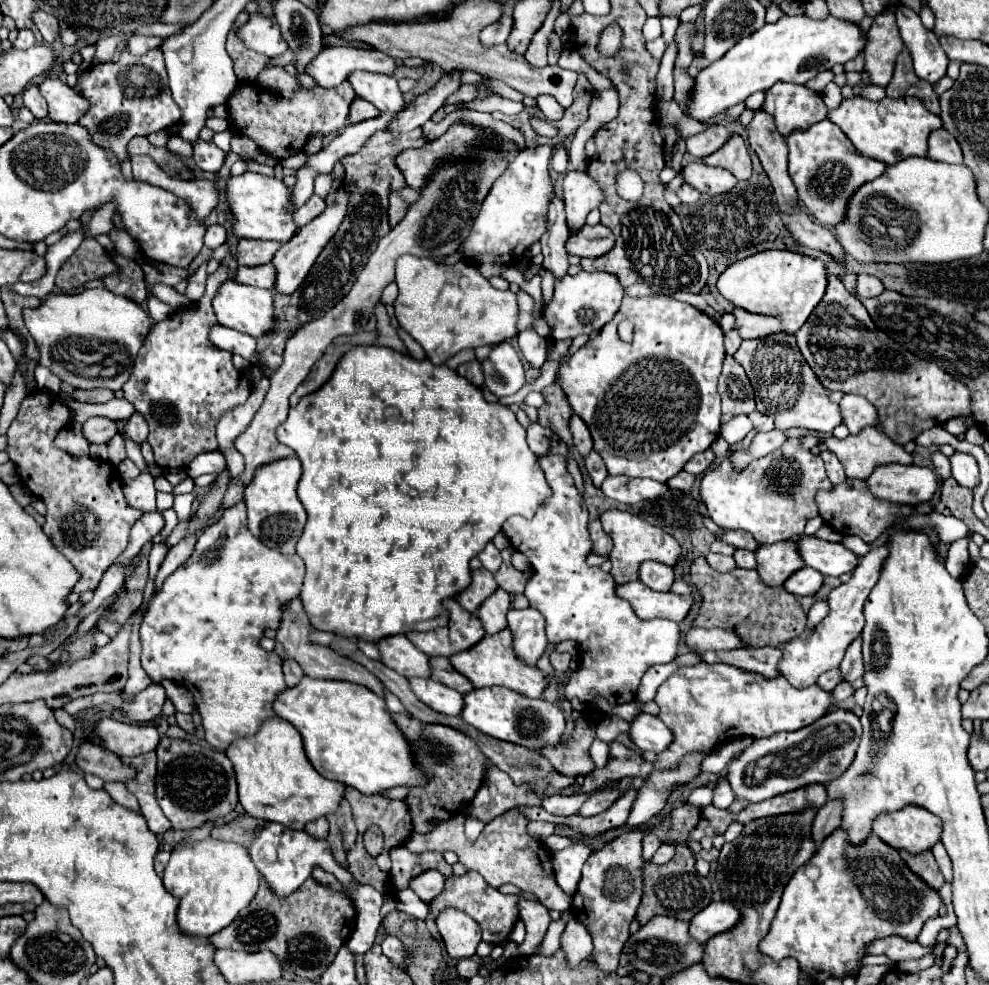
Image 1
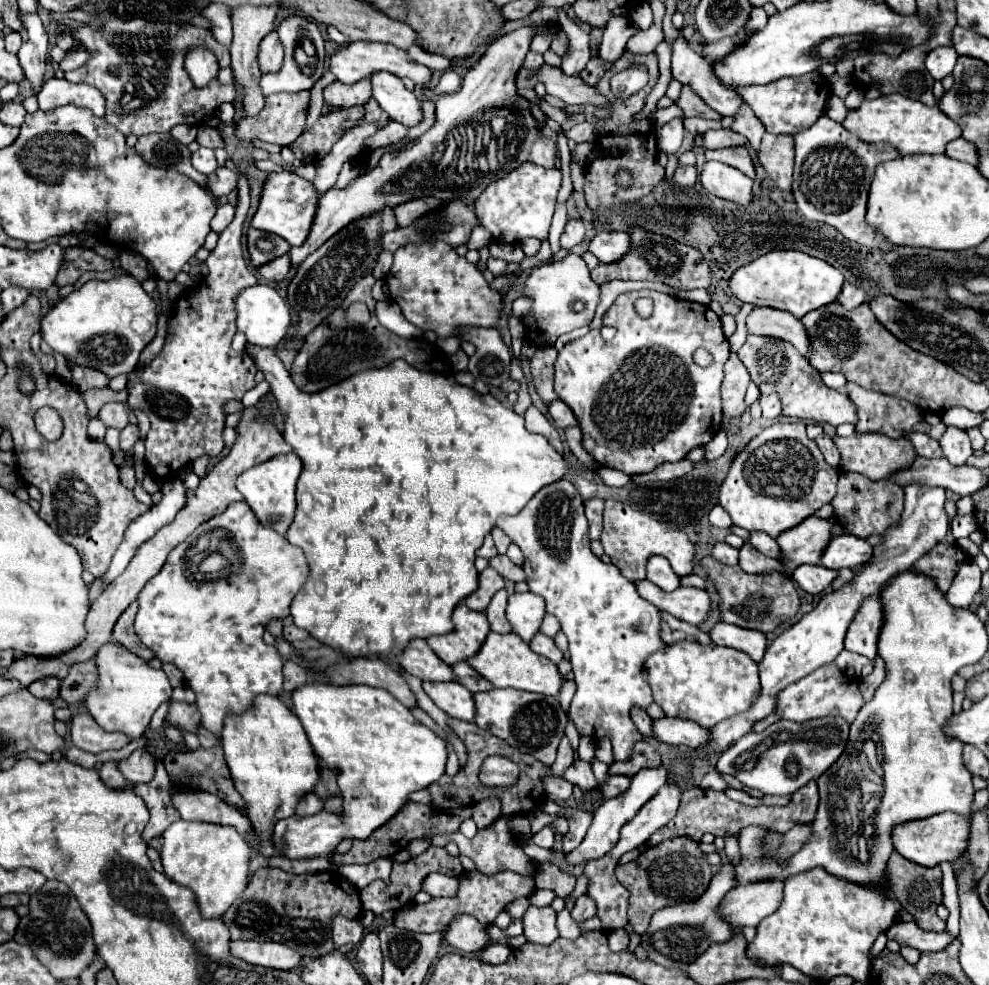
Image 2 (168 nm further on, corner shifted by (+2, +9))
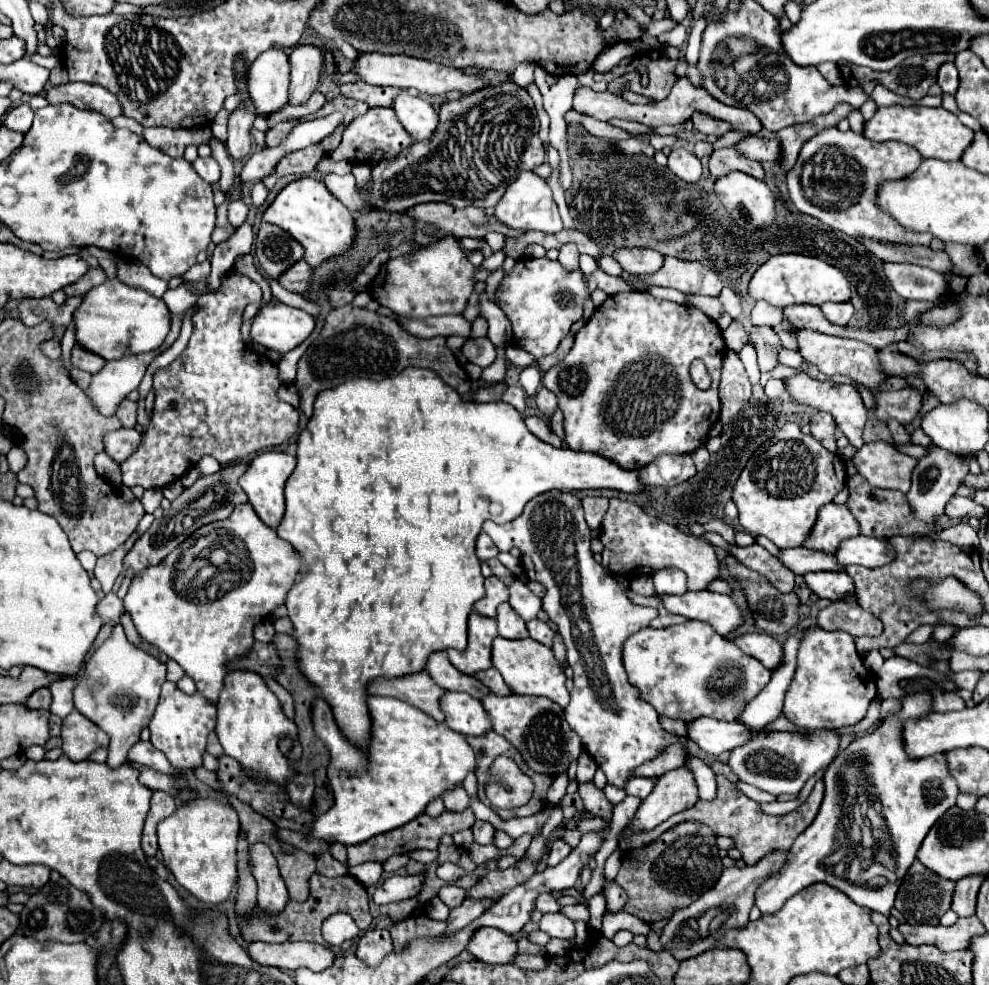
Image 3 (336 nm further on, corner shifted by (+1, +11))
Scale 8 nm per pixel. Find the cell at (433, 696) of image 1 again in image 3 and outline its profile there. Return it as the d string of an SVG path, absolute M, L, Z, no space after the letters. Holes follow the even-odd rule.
M447 693L443 697L445 723L461 735L485 735L491 731L491 719L483 705L467 693Z

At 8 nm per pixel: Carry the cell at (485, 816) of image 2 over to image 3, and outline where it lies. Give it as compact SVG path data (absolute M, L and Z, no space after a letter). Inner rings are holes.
M477 821L477 823L473 825L473 837L475 837L475 843L479 843L479 845L489 845L489 843L493 843L493 833L495 833L495 829L493 829L491 823Z

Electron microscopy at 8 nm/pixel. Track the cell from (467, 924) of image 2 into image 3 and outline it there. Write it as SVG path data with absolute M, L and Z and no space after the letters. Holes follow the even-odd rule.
M483 927L471 937L467 951L485 963L513 963L517 957L517 941L501 929Z

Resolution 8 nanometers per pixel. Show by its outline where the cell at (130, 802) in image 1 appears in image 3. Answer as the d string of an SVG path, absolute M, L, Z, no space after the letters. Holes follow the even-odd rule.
M121 623L115 625L111 637L105 639L87 661L85 673L73 691L75 709L109 735L109 767L115 769L127 761L127 749L139 741L141 729L147 727L147 721L153 717L163 683L165 665L131 645L123 633Z

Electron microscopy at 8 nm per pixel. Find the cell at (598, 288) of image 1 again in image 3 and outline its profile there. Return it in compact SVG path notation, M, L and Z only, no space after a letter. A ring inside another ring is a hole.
M547 257L517 259L513 271L503 277L495 291L495 303L503 309L513 327L513 341L535 359L555 353L571 325L583 317L585 297L587 285L583 273L567 273L559 261L551 261Z

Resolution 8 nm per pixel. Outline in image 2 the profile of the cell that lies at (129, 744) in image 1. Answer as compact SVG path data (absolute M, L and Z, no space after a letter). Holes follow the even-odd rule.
M80 713L70 723L70 739L72 743L88 753L102 753L108 749L122 749L130 743L128 735L120 731L104 731L98 723L94 723L94 717L90 713Z

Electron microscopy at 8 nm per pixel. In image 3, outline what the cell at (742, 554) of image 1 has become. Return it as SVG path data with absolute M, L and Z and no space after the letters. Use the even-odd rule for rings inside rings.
M706 532L703 536L712 545L723 547L727 553L735 555L749 569L765 575L781 593L791 593L793 591L793 587L795 587L795 573L791 569L787 569L777 557L773 557L761 545L753 543L751 547L731 547L717 533Z

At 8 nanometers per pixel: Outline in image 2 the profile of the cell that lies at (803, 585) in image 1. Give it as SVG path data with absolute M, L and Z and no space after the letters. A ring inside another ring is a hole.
M800 565L794 569L794 573L790 575L806 593L816 595L822 593L838 575L838 571L826 569L822 565Z

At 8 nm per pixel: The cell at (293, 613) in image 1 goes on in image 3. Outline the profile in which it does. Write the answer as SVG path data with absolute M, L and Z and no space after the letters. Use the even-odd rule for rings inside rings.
M425 671L411 675L411 677L401 677L401 679L379 679L369 685L369 693L401 699L401 701L425 711L433 719L445 721L445 715L439 705L445 689L441 689Z

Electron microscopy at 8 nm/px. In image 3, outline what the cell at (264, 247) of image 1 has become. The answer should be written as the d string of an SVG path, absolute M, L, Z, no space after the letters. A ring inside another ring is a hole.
M261 223L255 243L255 255L261 263L261 269L269 277L279 279L289 267L303 259L305 249L287 231L271 223Z

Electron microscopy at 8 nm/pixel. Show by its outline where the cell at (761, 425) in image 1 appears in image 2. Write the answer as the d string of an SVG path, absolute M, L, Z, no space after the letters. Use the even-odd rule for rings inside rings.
M776 395L760 397L760 407L762 407L762 417L764 419L776 419L780 415L780 399Z

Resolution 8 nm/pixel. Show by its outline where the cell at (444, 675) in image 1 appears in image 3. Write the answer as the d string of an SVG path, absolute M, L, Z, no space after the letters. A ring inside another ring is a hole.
M487 669L487 671L483 671L483 673L477 673L475 675L481 683L485 683L489 689L491 689L491 693L495 693L495 695L511 695L513 691L507 687L507 683L503 681L503 677L501 677L501 673L497 671L497 669Z

